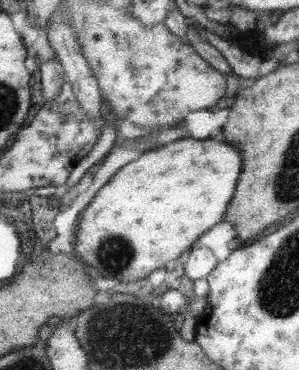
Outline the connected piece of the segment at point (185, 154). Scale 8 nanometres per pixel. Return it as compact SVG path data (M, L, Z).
M184 138L176 142L164 145L164 148L158 148L156 152L146 152L140 160L130 162L128 166L124 166L106 186L104 186L98 194L89 200L89 206L84 210L82 217L77 225L77 240L75 243L75 254L82 260L82 264L86 264L95 277L102 276L108 278L121 278L123 284L134 282L136 280L144 280L150 272L160 270L166 266L166 262L180 258L182 252L191 250L196 242L199 242L200 236L206 234L208 230L214 228L216 224L227 220L228 208L232 204L232 198L236 194L236 186L240 180L244 168L244 160L242 160L242 152L233 144L226 144L226 141L196 140L194 138Z

